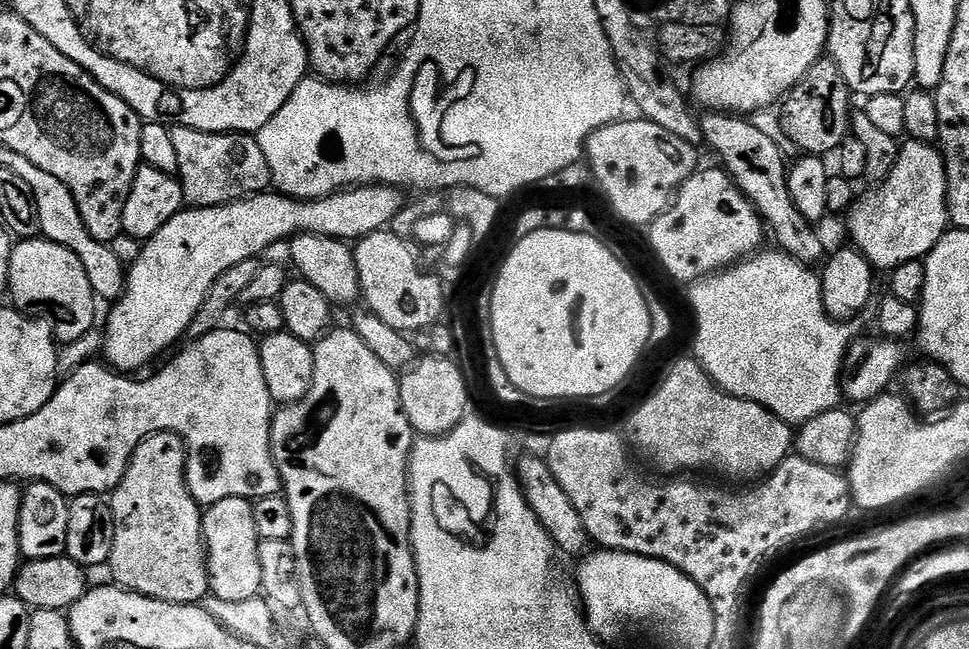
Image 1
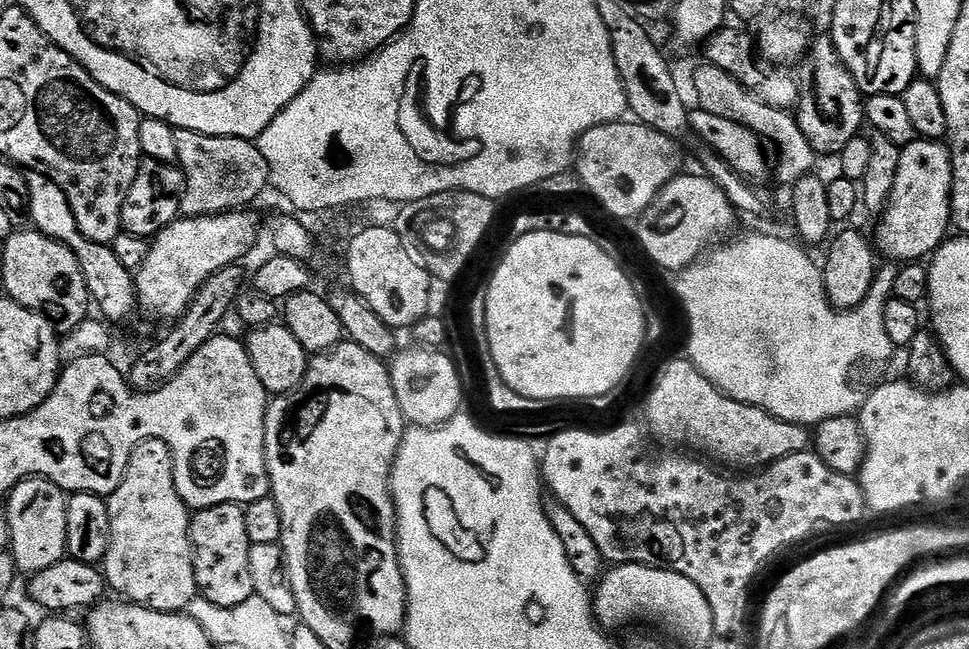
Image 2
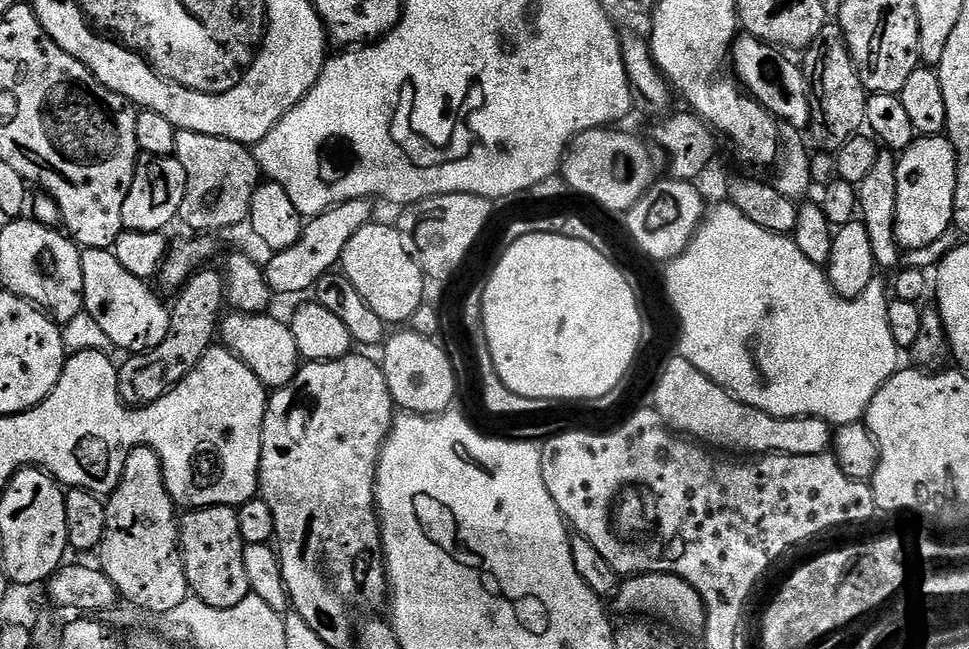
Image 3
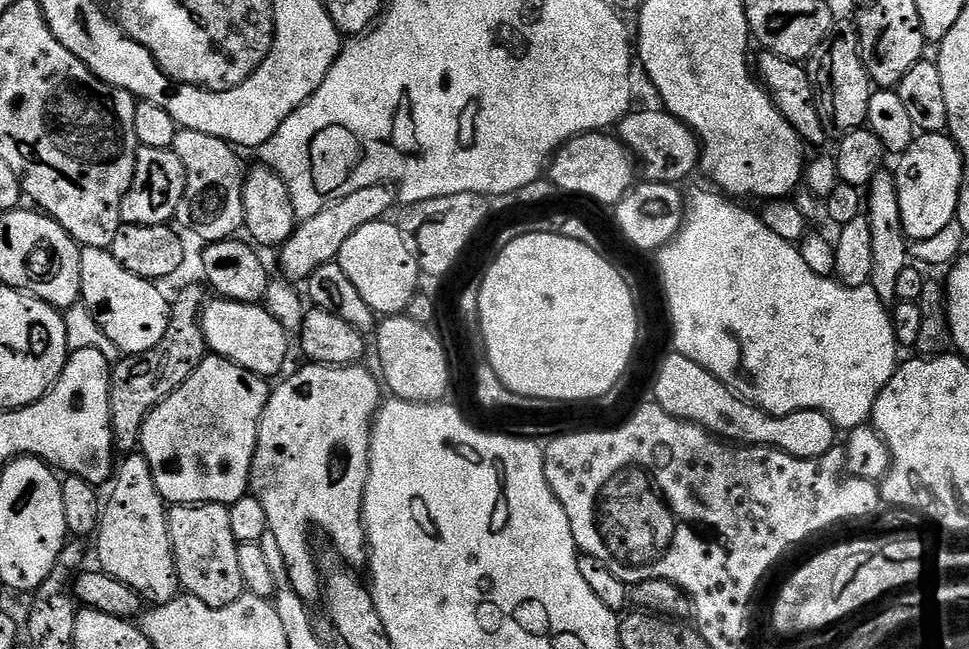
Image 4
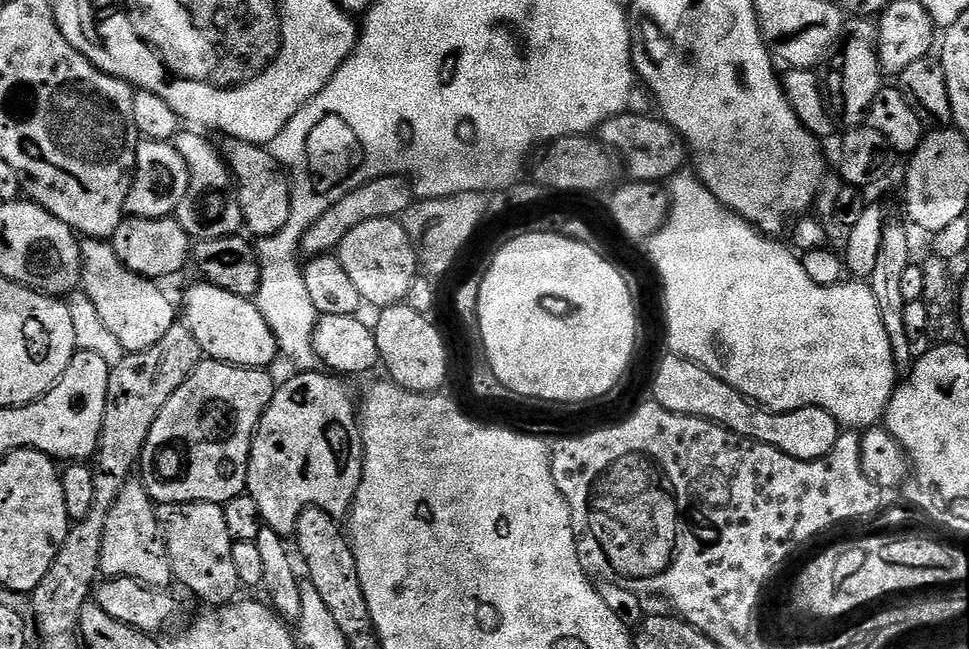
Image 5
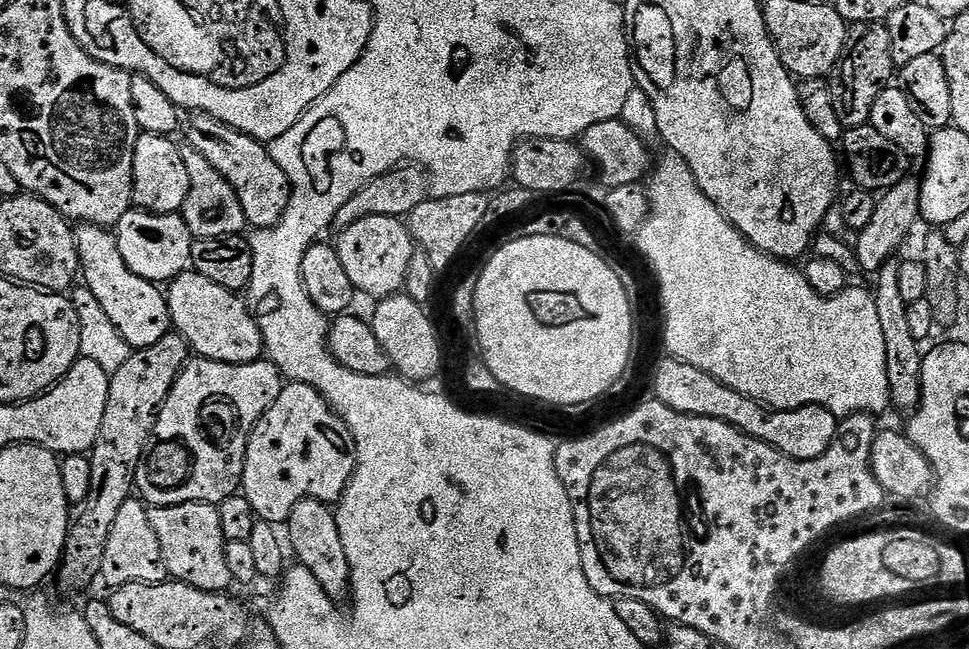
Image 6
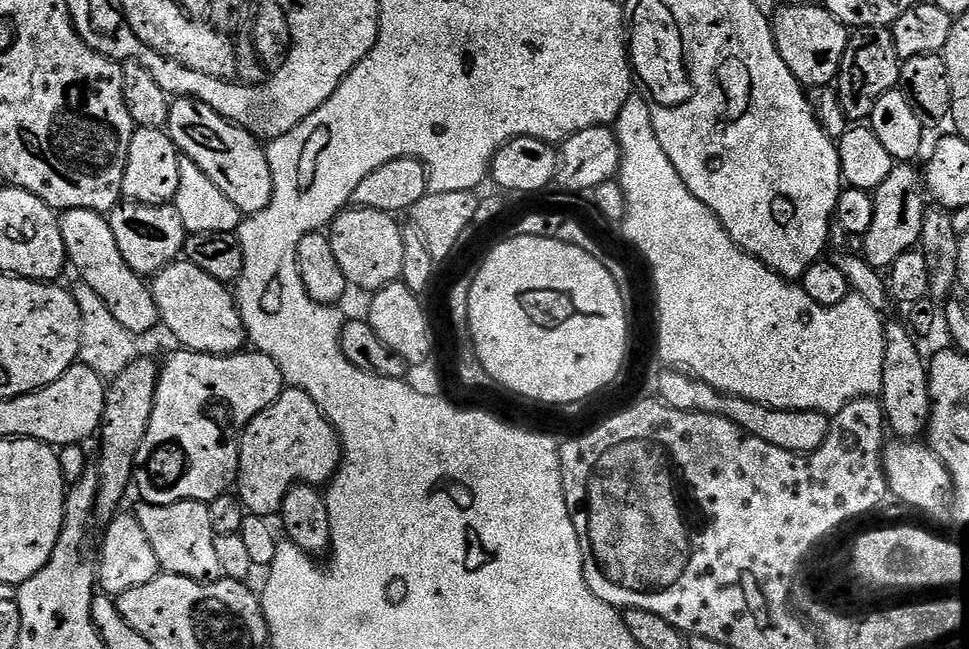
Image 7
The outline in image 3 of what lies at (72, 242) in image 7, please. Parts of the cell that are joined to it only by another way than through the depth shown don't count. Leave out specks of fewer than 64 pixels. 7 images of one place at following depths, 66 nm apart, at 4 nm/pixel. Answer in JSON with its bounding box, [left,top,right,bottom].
[81,248,171,354]

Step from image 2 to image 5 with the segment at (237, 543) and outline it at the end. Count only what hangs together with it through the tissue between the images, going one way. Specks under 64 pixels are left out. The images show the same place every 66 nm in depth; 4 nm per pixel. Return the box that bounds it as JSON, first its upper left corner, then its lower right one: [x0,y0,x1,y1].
[156,501,242,606]

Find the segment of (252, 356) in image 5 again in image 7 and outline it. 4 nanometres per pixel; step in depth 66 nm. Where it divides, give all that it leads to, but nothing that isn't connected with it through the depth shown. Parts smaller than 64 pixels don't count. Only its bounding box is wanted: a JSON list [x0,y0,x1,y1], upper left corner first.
[150,258,248,356]

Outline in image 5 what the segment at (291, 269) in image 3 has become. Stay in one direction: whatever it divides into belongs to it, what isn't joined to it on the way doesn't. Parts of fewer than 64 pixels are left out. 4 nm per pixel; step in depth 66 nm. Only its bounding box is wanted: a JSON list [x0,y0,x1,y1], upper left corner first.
[300,175,414,258]

